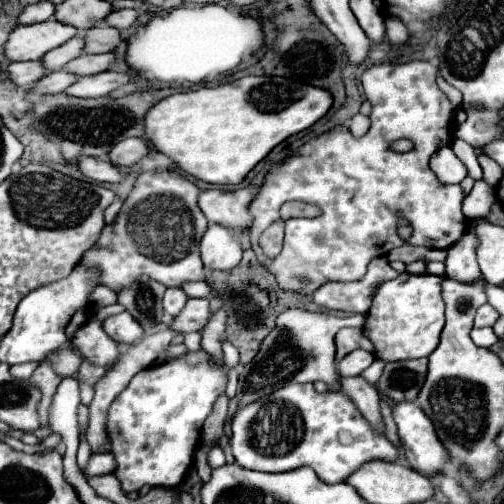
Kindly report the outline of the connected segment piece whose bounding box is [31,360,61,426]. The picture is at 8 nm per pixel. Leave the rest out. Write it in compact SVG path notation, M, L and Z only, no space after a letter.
M45 360L39 364L39 368L33 372L31 376L31 382L37 384L43 392L43 418L41 418L41 426L47 426L47 410L49 410L49 404L51 404L51 398L55 394L55 388L59 386L61 378L51 370L51 364Z

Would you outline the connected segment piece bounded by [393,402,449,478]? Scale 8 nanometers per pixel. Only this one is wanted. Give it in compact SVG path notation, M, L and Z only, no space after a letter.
M397 402L393 404L393 420L397 424L397 432L401 438L401 446L407 454L407 462L413 470L427 474L433 478L437 472L445 470L447 452L443 452L443 444L435 436L435 428L431 420L423 414L419 404L415 402Z

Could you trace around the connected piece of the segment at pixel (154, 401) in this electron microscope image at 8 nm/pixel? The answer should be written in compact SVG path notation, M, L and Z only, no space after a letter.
M203 350L201 352L187 352L185 358L181 358L181 360L175 360L175 362L169 362L169 364L167 362L157 364L157 366L145 368L139 374L133 376L129 386L113 400L113 404L107 410L107 436L111 440L111 450L109 452L115 456L115 462L117 462L117 468L115 468L113 474L119 480L123 492L139 492L139 488L143 488L143 486L171 486L171 488L175 488L175 486L179 486L183 482L183 478L187 474L187 468L191 466L191 460L193 460L193 450L195 450L195 446L199 442L199 430L203 426L203 420L207 418L207 412L211 412L211 404L215 402L219 392L225 392L225 384L227 384L225 370L211 366L207 362L207 352L203 352Z

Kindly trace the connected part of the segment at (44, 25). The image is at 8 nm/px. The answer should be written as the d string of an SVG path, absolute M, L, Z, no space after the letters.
M57 20L17 26L5 42L5 58L11 62L39 60L45 52L65 44L77 34L79 34L77 28L71 28Z

